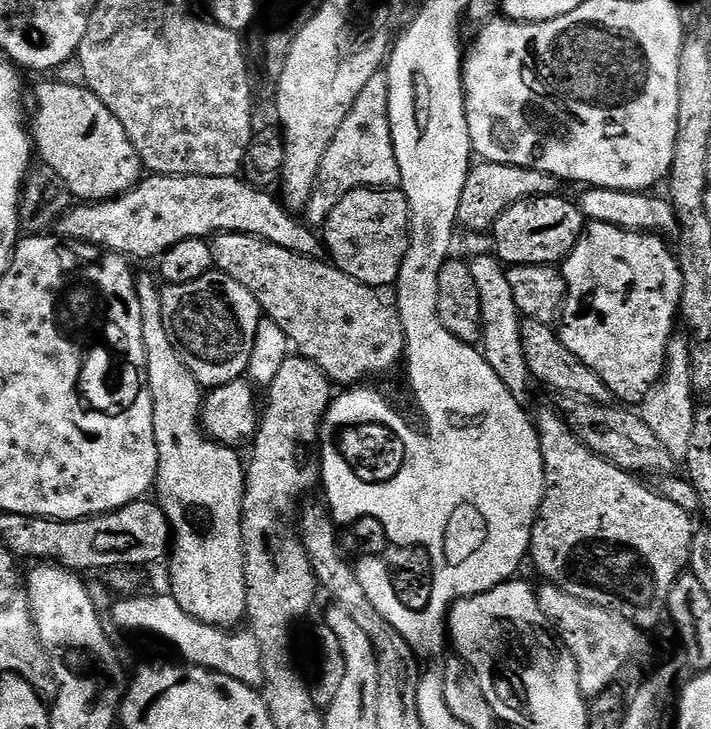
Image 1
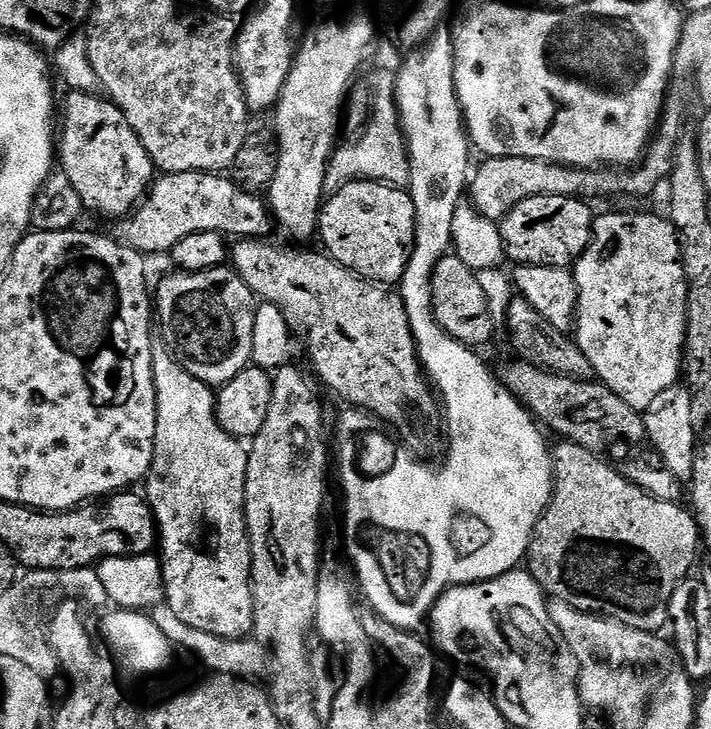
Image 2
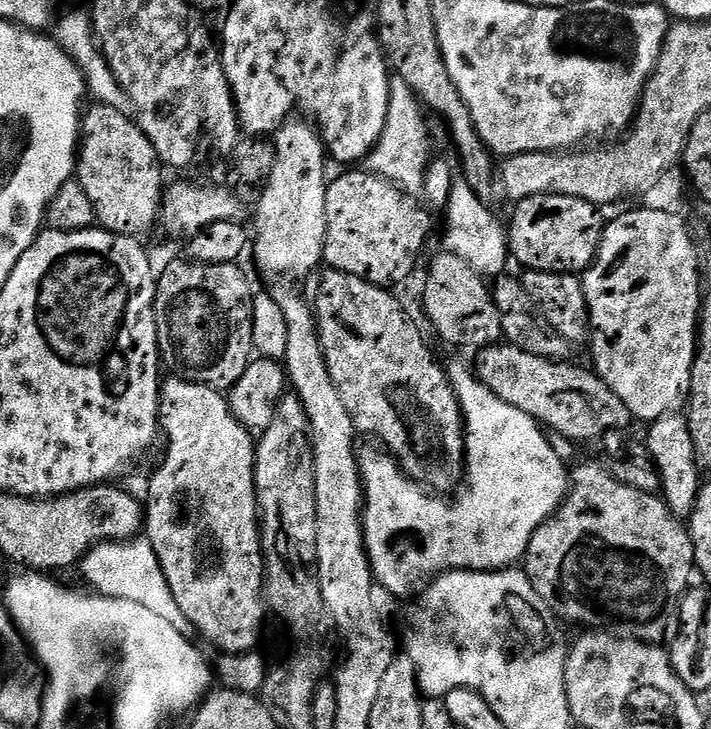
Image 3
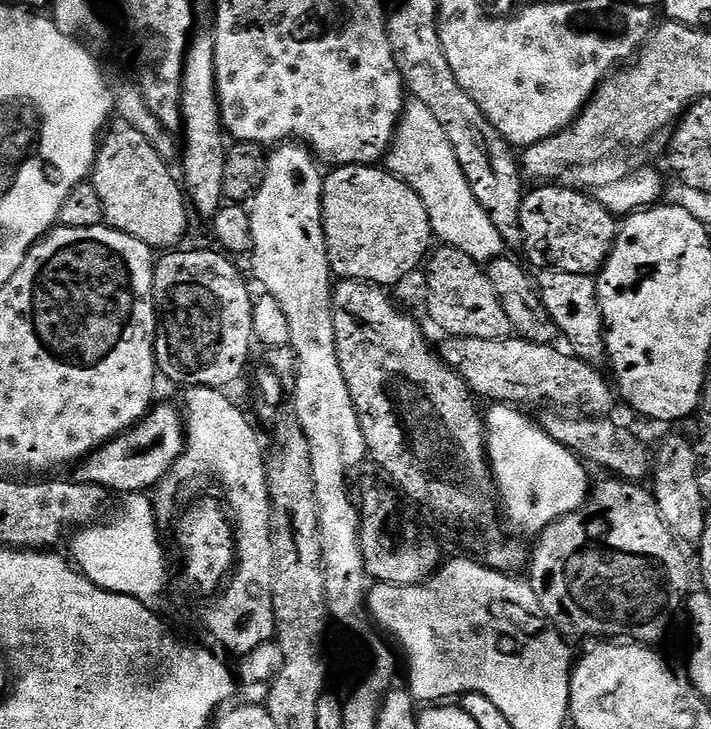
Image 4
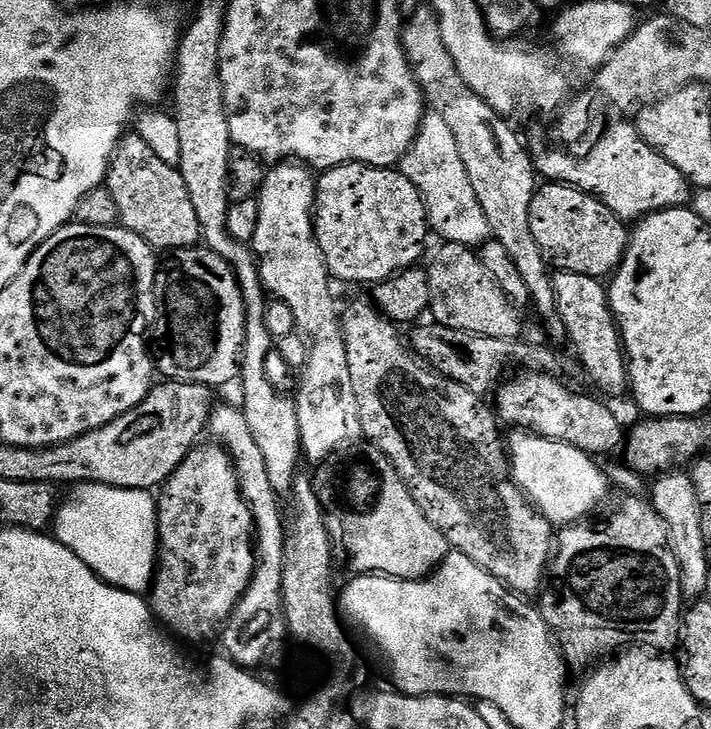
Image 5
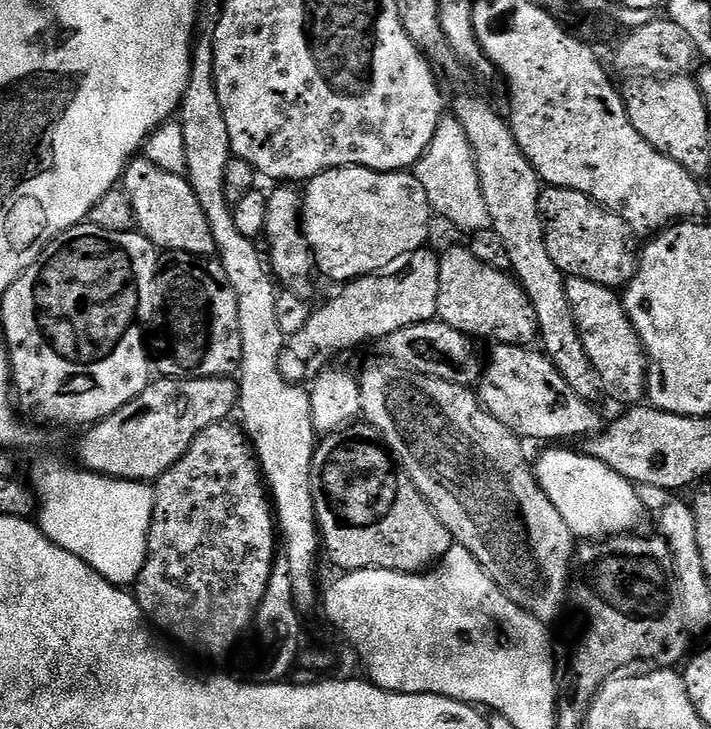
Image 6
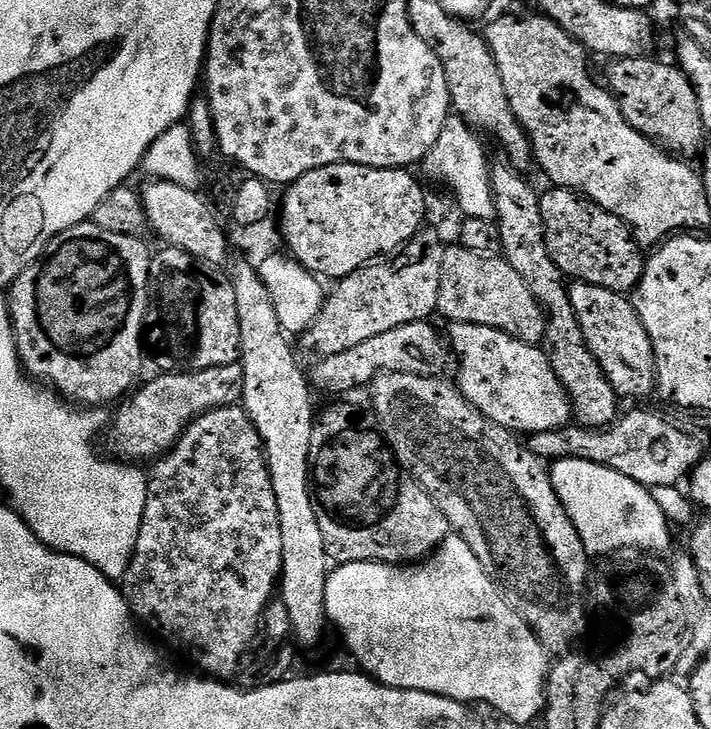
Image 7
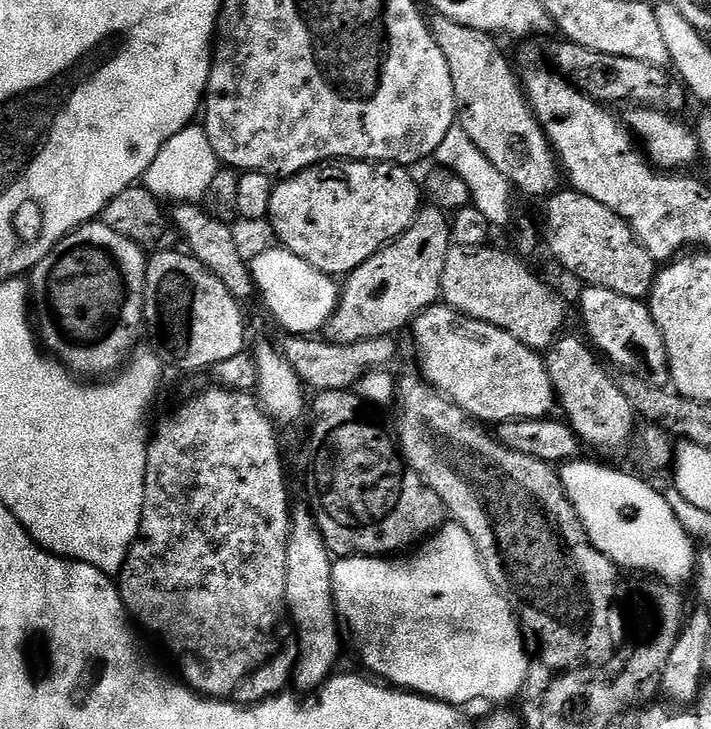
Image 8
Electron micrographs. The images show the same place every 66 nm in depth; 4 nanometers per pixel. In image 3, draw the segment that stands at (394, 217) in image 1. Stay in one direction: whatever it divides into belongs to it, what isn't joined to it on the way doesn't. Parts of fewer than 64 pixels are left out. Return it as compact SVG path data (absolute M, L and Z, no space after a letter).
M360 170L341 171L344 173L336 181L333 179L326 190L324 264L329 269L351 276L363 276L371 284L391 289L392 284L402 283L415 270L416 263L428 244L428 231L432 228L432 220L428 217L429 209L413 193L405 192L386 177L367 170L356 171Z

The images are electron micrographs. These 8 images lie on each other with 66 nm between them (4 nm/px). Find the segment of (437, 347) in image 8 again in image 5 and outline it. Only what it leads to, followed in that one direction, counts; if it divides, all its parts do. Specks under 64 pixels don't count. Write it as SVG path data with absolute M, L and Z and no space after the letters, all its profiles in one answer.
M524 370L521 373L517 380L505 379L494 393L495 411L505 425L513 424L513 429L569 444L593 458L601 458L616 447L617 451L625 443L626 428L604 405L607 403L603 399L595 395L579 396L571 392L562 381L556 380L560 378L547 372Z

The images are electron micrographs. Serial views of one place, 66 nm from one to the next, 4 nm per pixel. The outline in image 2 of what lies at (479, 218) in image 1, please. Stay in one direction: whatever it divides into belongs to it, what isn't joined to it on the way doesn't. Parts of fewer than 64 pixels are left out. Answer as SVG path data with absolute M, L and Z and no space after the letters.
M669 99L660 117L659 125L640 161L627 174L620 170L581 170L569 168L563 164L551 164L534 158L510 158L509 156L493 156L485 159L480 169L473 171L470 176L470 203L480 215L487 220L497 222L504 219L518 202L526 202L526 198L539 196L575 196L577 198L592 198L588 196L648 196L656 187L663 185L672 175L672 163L676 158L676 148L680 145L681 136L685 135L684 112L676 100Z

